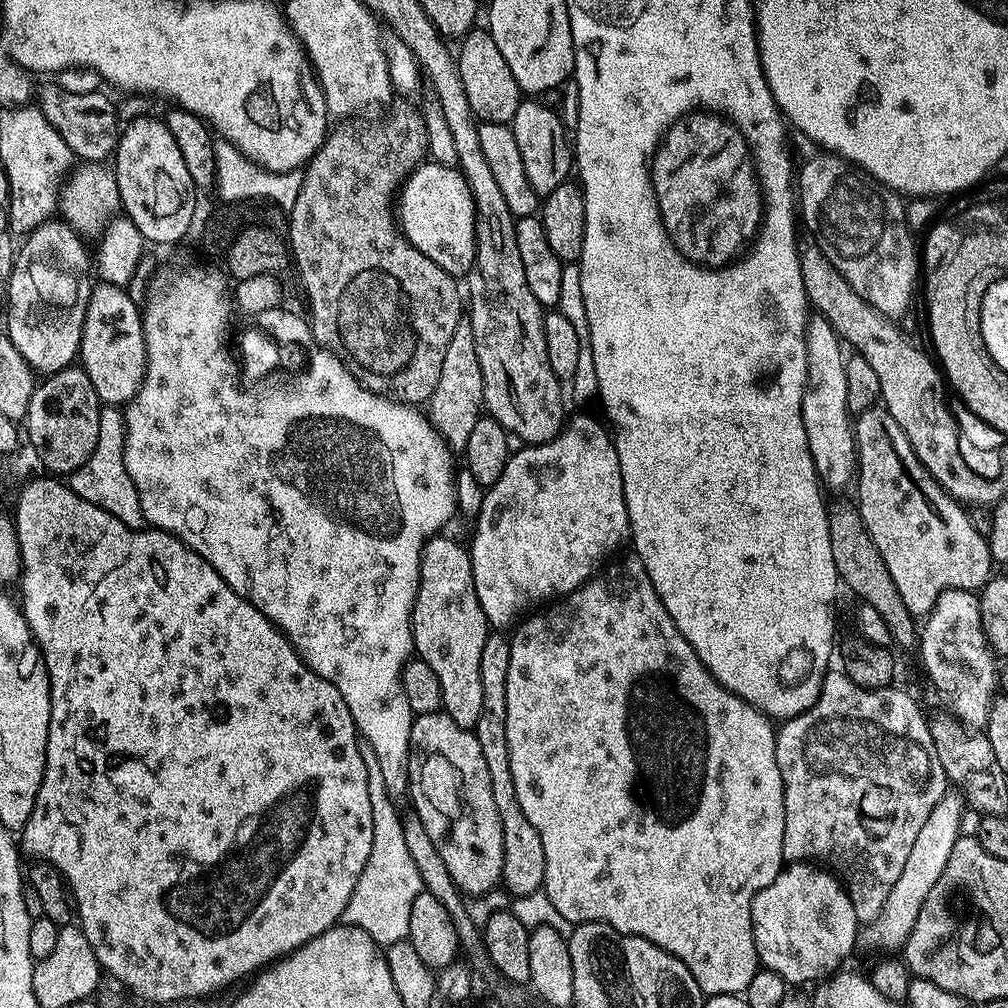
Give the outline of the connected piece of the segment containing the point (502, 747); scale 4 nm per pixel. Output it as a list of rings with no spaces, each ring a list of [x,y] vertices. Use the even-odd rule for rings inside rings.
[[[496,630],[486,638],[486,646],[482,646],[482,714],[478,714],[478,722],[474,729],[478,738],[478,746],[482,746],[482,758],[486,758],[486,770],[490,770],[490,790],[494,790],[494,806],[498,806],[498,814],[502,822],[502,874],[503,887],[512,891],[513,897],[525,896],[541,891],[546,874],[546,854],[542,854],[542,838],[534,826],[530,826],[530,818],[522,814],[522,806],[518,806],[518,794],[514,790],[514,774],[510,774],[510,754],[506,746],[506,670],[510,670],[511,639],[503,631]]]

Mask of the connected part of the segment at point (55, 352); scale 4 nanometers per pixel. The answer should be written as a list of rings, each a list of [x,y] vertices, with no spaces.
[[[51,218],[45,221],[44,224],[38,225],[31,233],[23,237],[22,242],[24,242],[24,245],[19,245],[16,252],[16,260],[13,262],[13,273],[10,275],[9,292],[6,301],[6,308],[8,308],[8,328],[6,328],[6,334],[10,338],[10,342],[14,342],[14,346],[18,346],[18,354],[22,354],[22,358],[26,358],[28,365],[37,373],[51,374],[60,372],[62,369],[69,367],[77,359],[80,350],[84,315],[86,314],[88,299],[94,287],[94,276],[92,273],[94,264],[90,259],[90,252],[88,256],[87,250],[84,249],[85,241],[82,239],[80,233],[74,231],[68,223],[60,218]]]

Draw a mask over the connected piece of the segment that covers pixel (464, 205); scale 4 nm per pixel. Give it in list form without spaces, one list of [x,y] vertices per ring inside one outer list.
[[[425,162],[409,173],[398,192],[398,227],[414,247],[430,258],[430,262],[438,262],[438,266],[451,276],[464,278],[472,271],[476,257],[476,211],[470,186],[459,167],[447,168],[438,163]]]

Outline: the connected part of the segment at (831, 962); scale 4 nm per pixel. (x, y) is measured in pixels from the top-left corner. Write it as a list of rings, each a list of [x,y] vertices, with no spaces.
[[[810,862],[789,863],[752,903],[757,959],[792,986],[833,975],[851,952],[858,930],[860,923],[847,889],[833,873]]]

